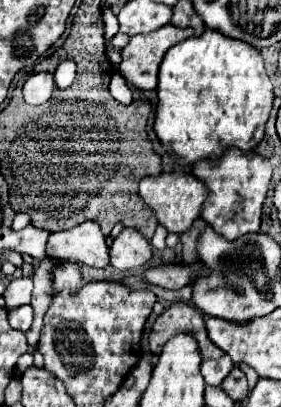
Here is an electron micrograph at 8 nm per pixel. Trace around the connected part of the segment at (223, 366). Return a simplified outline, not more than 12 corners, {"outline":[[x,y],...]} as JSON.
{"outline":[[227,354],[203,360],[205,384],[219,386],[233,368]]}

